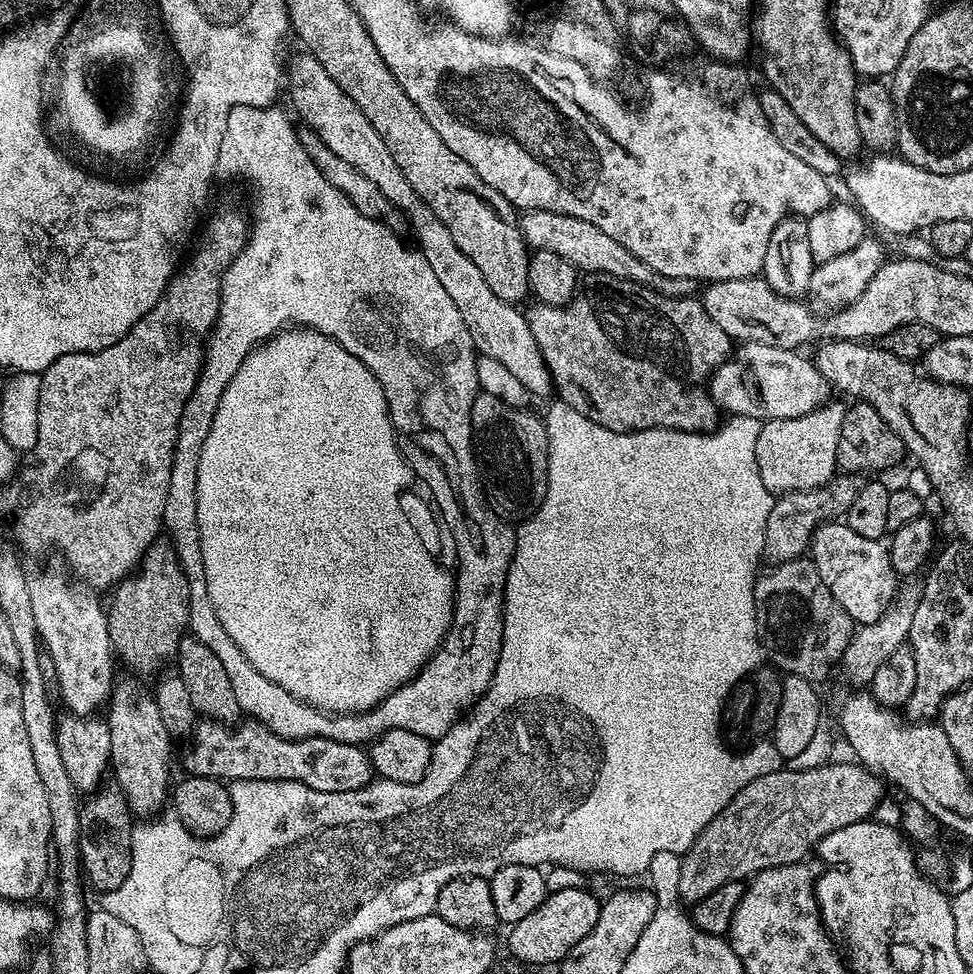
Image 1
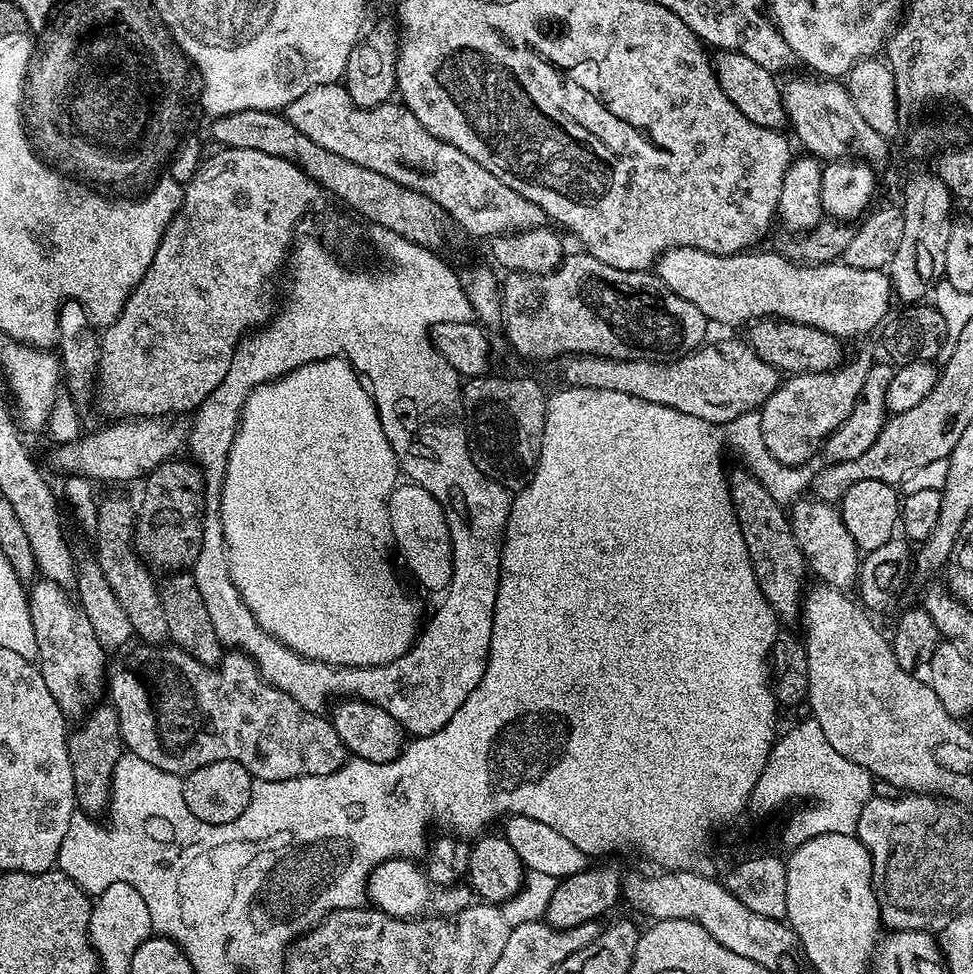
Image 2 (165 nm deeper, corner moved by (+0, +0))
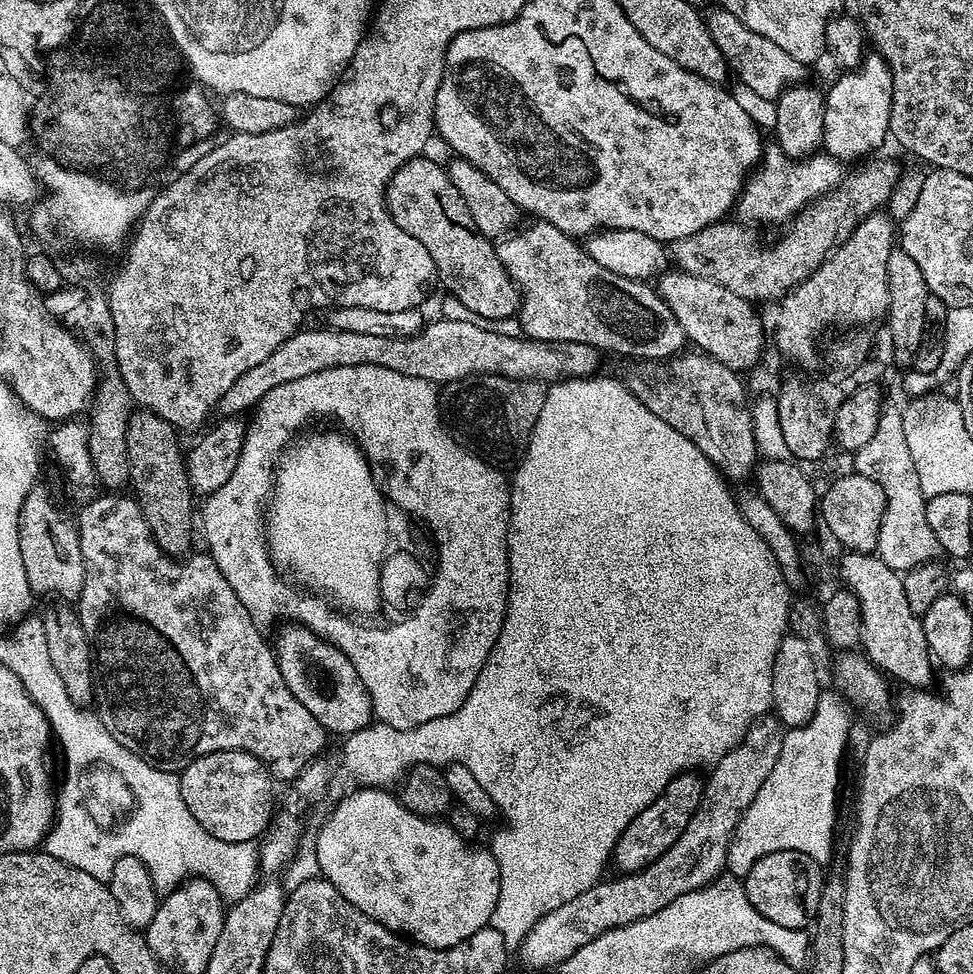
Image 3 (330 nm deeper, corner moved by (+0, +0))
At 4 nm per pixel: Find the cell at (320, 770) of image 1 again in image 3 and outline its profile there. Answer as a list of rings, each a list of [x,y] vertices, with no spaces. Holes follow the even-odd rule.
[[[104,494],[96,496],[80,512],[80,517],[74,520],[74,527],[80,538],[80,549],[84,559],[84,581],[82,594],[78,601],[78,615],[86,638],[92,649],[92,674],[95,676],[94,711],[99,716],[102,726],[126,750],[138,754],[150,766],[160,768],[163,772],[179,773],[185,764],[197,760],[211,752],[225,752],[238,750],[254,754],[264,763],[265,768],[277,781],[287,780],[292,782],[296,776],[313,760],[321,755],[324,748],[326,733],[324,727],[290,694],[286,682],[282,682],[282,674],[276,665],[276,654],[271,643],[264,641],[261,629],[252,621],[246,606],[238,602],[238,594],[230,590],[230,582],[222,578],[222,570],[214,562],[214,558],[207,551],[189,554],[183,558],[165,556],[164,551],[154,542],[150,534],[150,526],[146,526],[146,518],[140,513],[140,505],[131,495]]]

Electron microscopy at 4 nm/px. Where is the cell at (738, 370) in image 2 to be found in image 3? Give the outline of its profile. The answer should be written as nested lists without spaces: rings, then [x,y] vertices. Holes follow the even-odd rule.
[[[464,319],[468,320],[436,320],[433,324],[432,321],[425,323],[421,332],[417,333],[414,337],[378,337],[377,335],[340,332],[338,329],[334,329],[329,326],[322,326],[322,328],[305,327],[303,330],[297,330],[297,332],[294,333],[289,340],[282,342],[282,346],[278,346],[278,350],[274,350],[274,354],[270,354],[270,358],[266,358],[266,362],[258,362],[258,366],[250,366],[250,370],[246,370],[246,374],[242,374],[242,378],[238,378],[238,382],[234,382],[234,386],[230,386],[230,390],[226,390],[226,394],[222,394],[222,398],[218,405],[218,412],[220,412],[219,415],[224,418],[240,416],[241,414],[244,414],[244,411],[247,413],[249,410],[255,409],[256,405],[260,403],[261,398],[263,398],[266,394],[270,394],[270,390],[274,390],[274,386],[282,386],[286,382],[294,382],[298,378],[306,378],[306,374],[318,374],[322,370],[326,370],[327,368],[337,368],[338,366],[344,366],[345,368],[363,368],[366,364],[386,366],[390,370],[398,370],[400,374],[406,374],[410,378],[422,378],[426,382],[430,382],[437,386],[443,386],[450,382],[454,382],[455,380],[464,380],[467,376],[505,376],[506,378],[514,378],[515,380],[559,382],[562,380],[583,380],[585,378],[592,378],[599,373],[596,371],[600,368],[602,353],[600,349],[595,348],[594,346],[582,344],[579,340],[530,340],[520,334],[515,334],[516,336],[507,336],[504,332],[495,332],[495,330],[492,329],[495,327],[485,326],[483,323],[477,322],[475,319]]]

